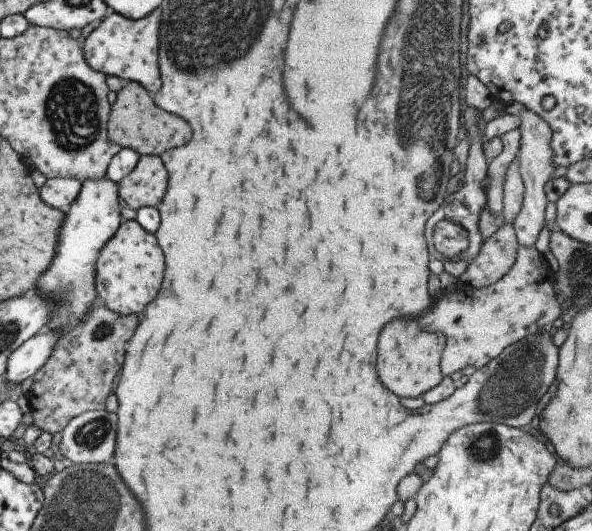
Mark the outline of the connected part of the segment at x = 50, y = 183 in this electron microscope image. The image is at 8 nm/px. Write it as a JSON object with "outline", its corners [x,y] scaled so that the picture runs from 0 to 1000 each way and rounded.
{"outline":[[[123,333],[79,337],[69,352],[69,377],[111,401],[137,358],[139,343]]]}

